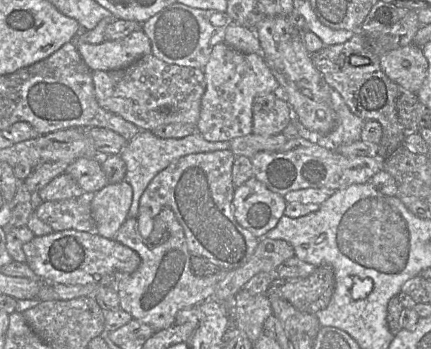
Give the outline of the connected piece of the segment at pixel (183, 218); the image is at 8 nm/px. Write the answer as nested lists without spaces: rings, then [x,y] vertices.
[[[224,149],[189,154],[173,161],[152,179],[141,196],[137,216],[139,232],[148,237],[156,216],[163,207],[169,207],[183,228],[191,256],[202,256],[221,270],[243,266],[253,255],[259,239],[240,226],[232,212],[234,159],[231,150]]]

